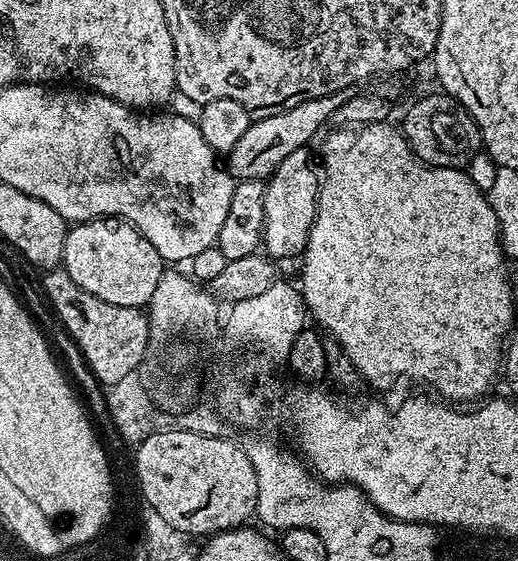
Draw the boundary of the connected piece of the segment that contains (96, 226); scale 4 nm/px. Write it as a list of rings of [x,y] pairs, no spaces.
[[[98,216],[96,220],[74,223],[66,231],[61,264],[66,274],[87,294],[103,298],[115,306],[144,309],[159,283],[161,272],[167,268],[159,250],[139,234],[133,224],[118,216]]]

